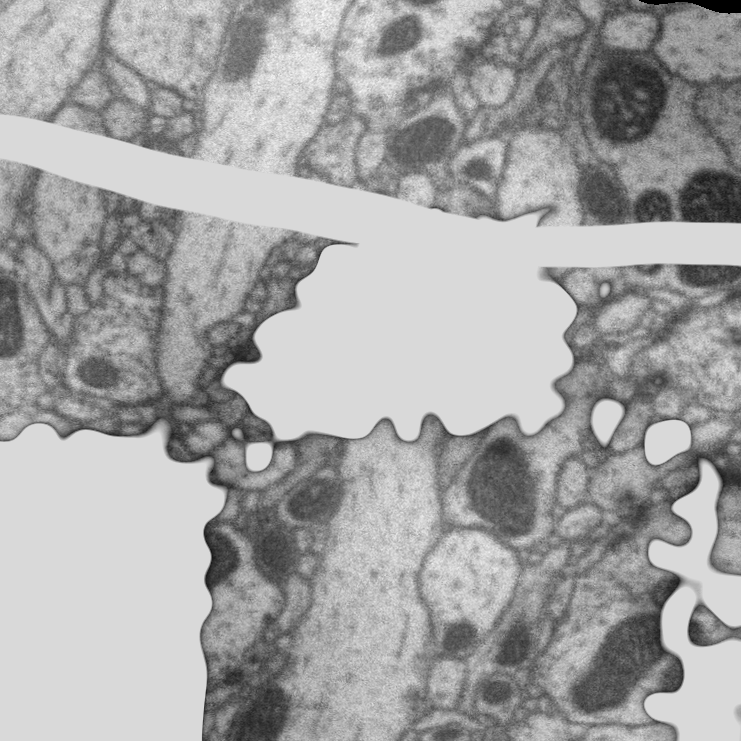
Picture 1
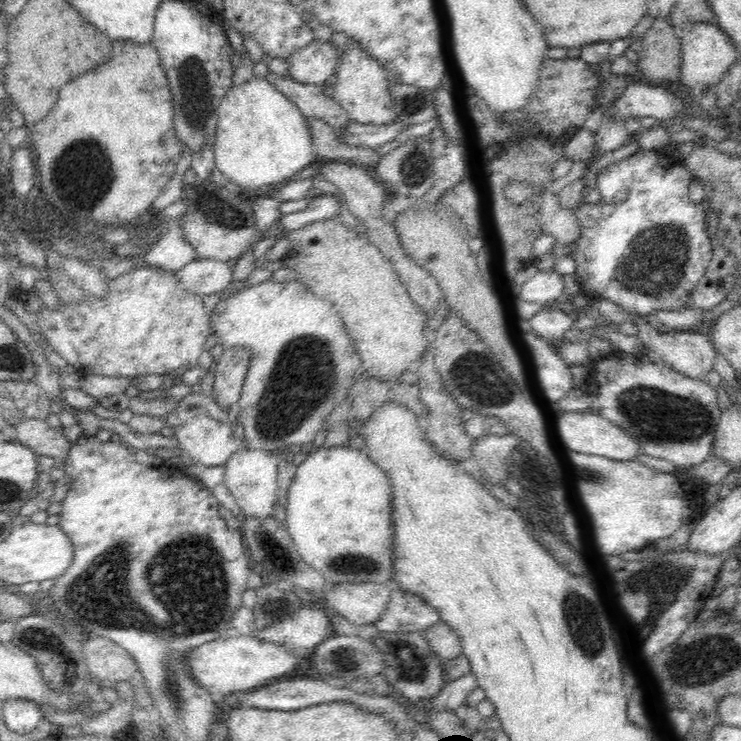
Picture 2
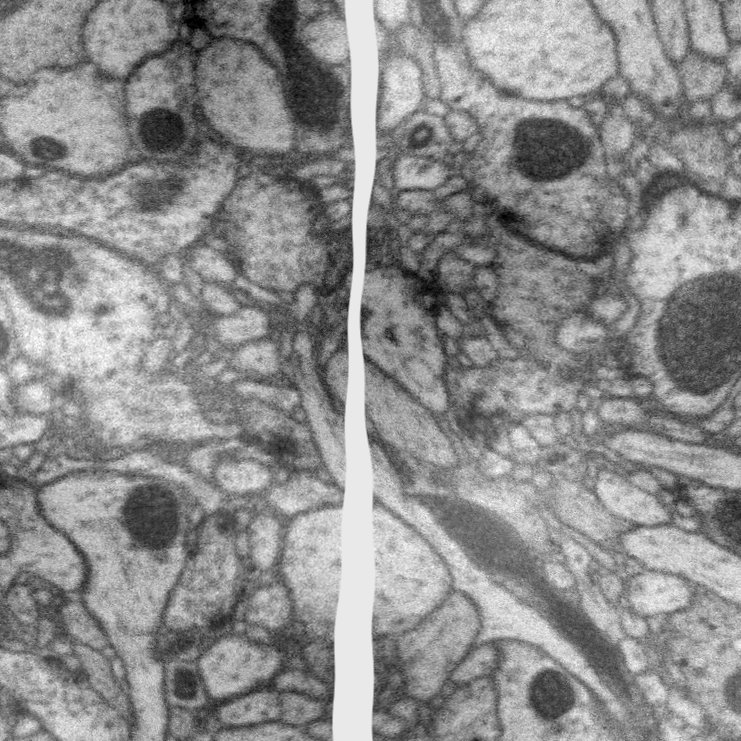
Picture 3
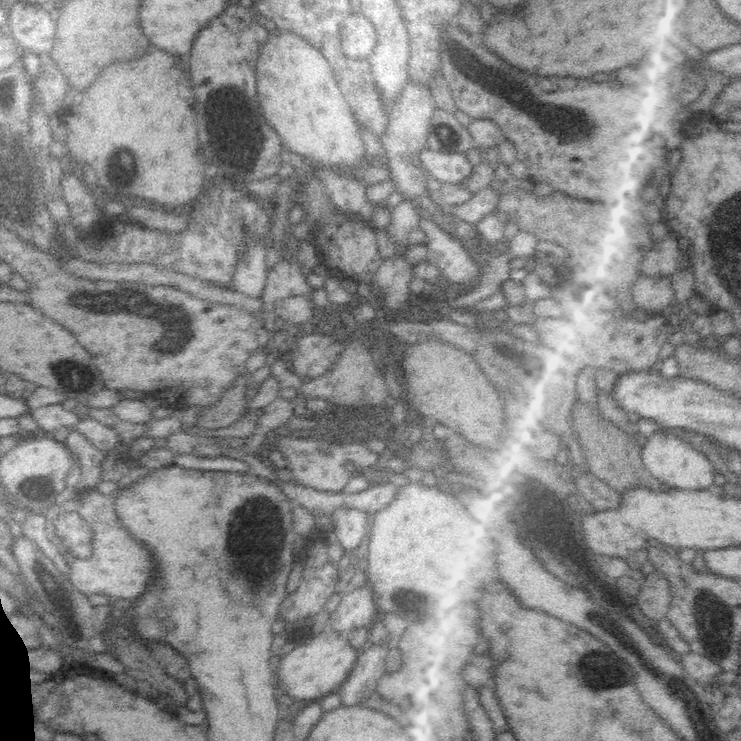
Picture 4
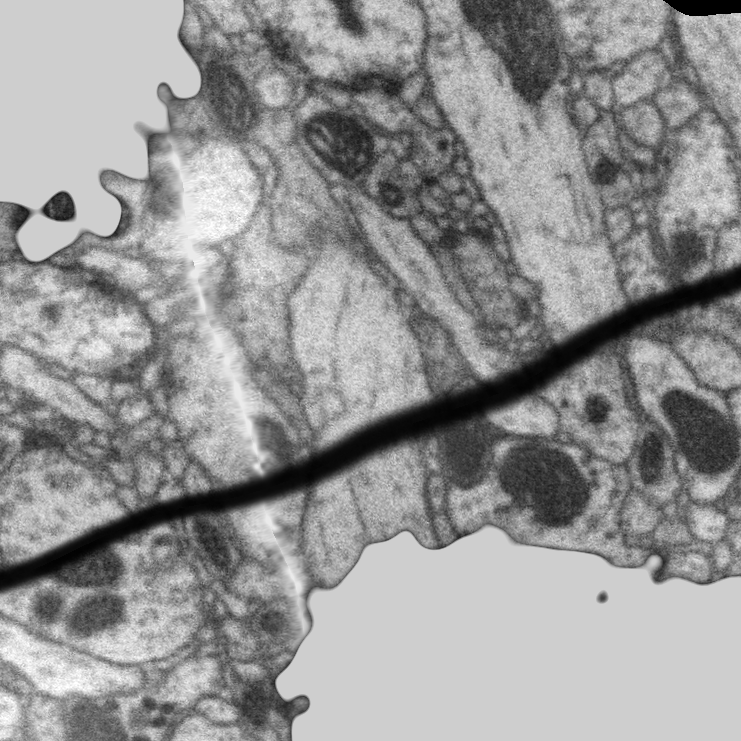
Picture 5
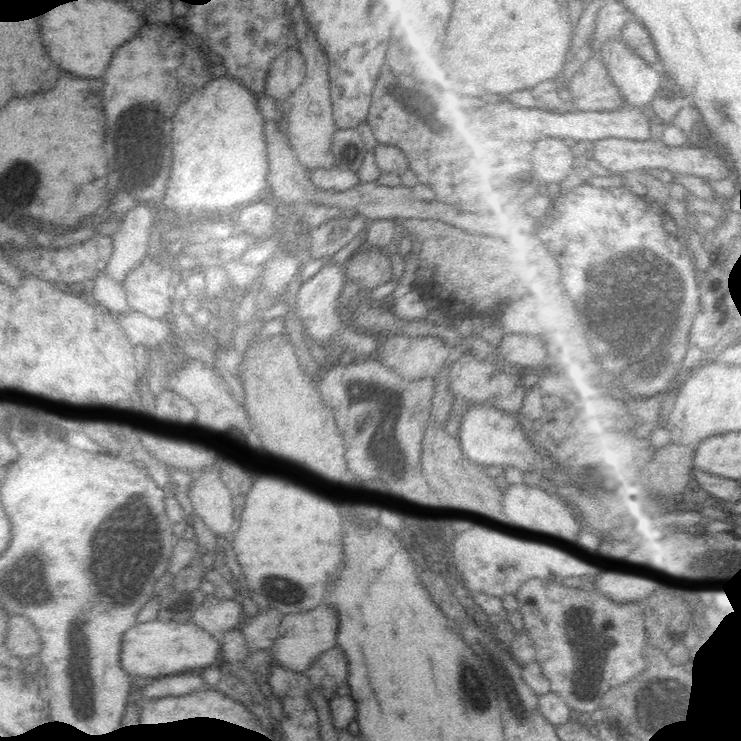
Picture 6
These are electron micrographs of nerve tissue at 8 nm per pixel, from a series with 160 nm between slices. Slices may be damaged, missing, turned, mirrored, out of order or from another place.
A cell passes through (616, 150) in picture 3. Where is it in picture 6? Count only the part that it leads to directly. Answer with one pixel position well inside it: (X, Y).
(553, 160)

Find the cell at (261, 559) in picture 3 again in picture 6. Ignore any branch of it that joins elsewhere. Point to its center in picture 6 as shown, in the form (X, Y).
(210, 499)

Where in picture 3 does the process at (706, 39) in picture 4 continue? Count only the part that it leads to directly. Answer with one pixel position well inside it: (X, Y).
(702, 77)

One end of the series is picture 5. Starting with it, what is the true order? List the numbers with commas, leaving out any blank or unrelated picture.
5, 1, 2, 6, 4, 3

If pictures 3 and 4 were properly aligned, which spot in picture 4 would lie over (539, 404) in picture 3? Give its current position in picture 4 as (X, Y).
(618, 359)

